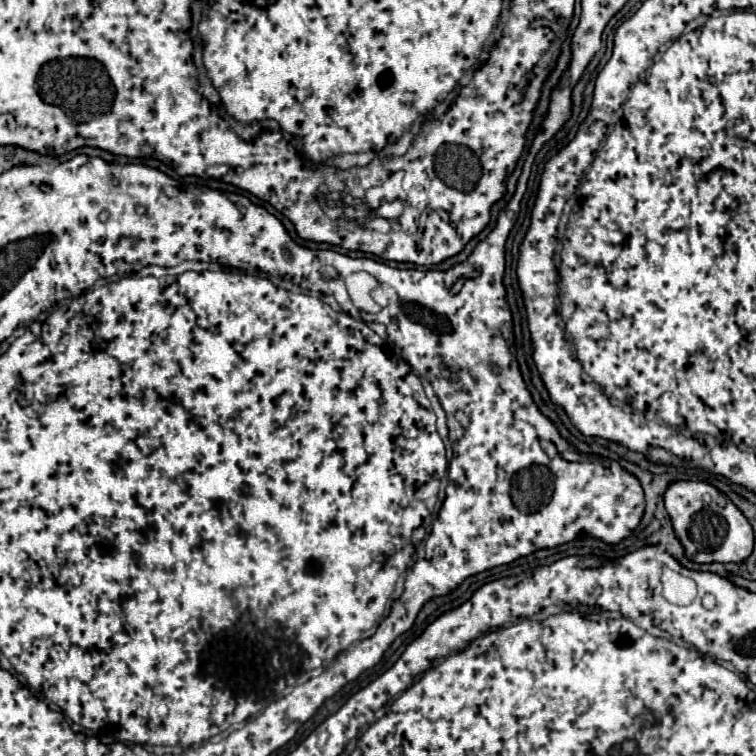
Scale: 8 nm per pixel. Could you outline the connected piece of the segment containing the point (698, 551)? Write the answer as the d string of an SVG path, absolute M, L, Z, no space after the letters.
M675 480L665 490L665 508L671 516L675 534L685 546L685 554L703 562L741 562L751 554L753 528L743 512L713 484L697 480Z

